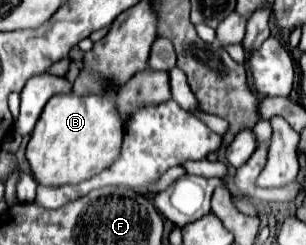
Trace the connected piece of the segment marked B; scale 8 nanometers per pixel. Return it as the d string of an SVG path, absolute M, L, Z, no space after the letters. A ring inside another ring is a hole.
M74 92L52 96L32 130L26 146L26 158L32 166L34 178L44 186L78 184L92 174L108 168L120 152L122 118L118 106L106 94L78 96Z

